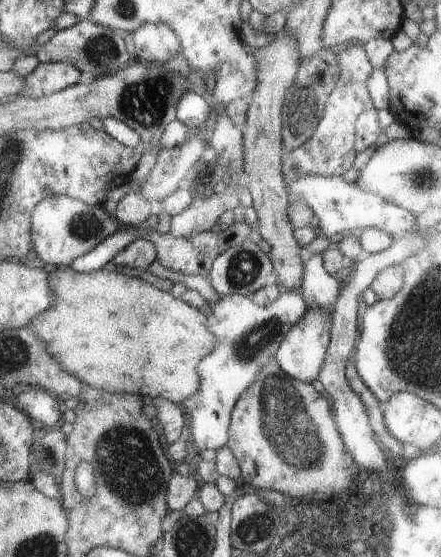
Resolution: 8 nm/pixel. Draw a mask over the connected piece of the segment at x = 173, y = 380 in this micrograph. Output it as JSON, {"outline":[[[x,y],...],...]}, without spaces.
{"outline":[[[72,267],[50,269],[49,285],[53,303],[48,311],[38,315],[30,324],[39,339],[46,343],[60,366],[79,378],[85,385],[111,393],[160,396],[170,402],[182,402],[198,390],[198,362],[213,351],[217,338],[208,330],[207,314],[174,298],[169,291],[149,284],[140,277],[100,269],[89,273],[76,272]]]}

